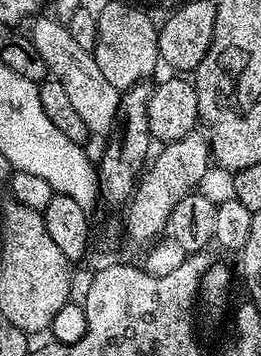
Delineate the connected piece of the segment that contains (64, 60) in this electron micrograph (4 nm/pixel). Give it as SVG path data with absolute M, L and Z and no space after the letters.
M37 17L31 23L32 30L30 29L34 48L38 48L38 56L46 60L49 75L60 82L62 88L66 88L66 93L74 103L74 108L78 108L78 116L82 116L82 124L86 124L89 135L111 135L120 105L121 91L106 81L106 76L102 76L102 71L98 69L95 53L77 45L63 21L55 22L52 18L44 17Z

